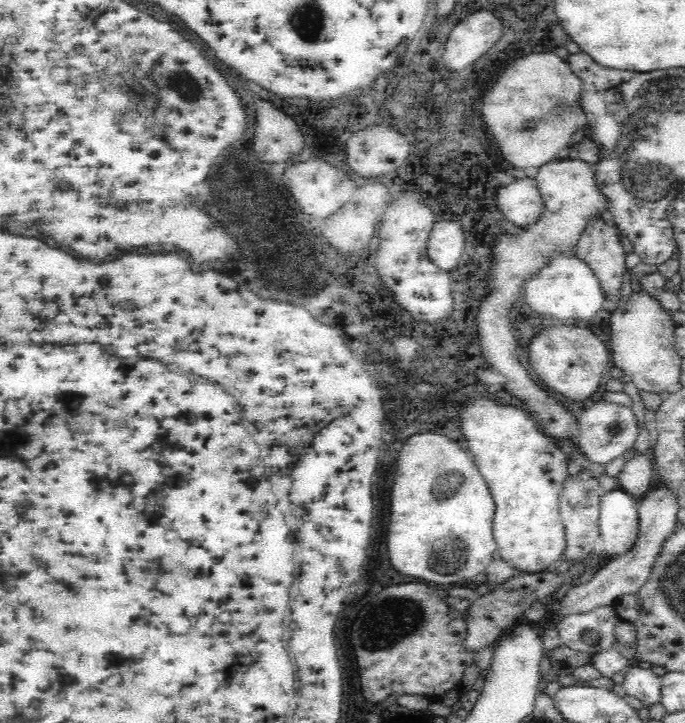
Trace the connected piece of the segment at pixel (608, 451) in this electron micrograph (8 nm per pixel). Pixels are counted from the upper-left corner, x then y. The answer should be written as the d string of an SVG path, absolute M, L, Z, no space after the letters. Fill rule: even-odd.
M603 398L591 403L590 408L583 408L579 414L581 427L579 428L578 452L581 455L584 454L583 457L587 457L592 462L606 466L614 458L628 453L635 444L640 430L636 425L636 417L631 406L616 404Z

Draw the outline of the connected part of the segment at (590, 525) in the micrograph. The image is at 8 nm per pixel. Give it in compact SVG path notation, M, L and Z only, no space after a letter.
M581 469L577 474L566 476L566 480L563 484L564 488L560 490L560 502L559 502L559 515L563 520L567 547L563 559L574 560L575 562L586 557L591 550L593 550L594 542L599 538L599 516L601 511L601 502L603 499L604 490L600 486L600 482L592 474L592 470Z

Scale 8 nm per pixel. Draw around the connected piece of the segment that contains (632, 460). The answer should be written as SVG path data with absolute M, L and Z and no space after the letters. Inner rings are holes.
M636 455L629 457L616 476L619 488L640 502L653 486L655 467L652 457Z

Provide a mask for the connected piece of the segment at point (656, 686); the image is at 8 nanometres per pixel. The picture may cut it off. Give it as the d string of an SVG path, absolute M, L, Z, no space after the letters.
M636 662L626 666L623 670L624 681L622 687L625 694L634 696L645 706L660 704L662 694L662 677L652 669L641 668Z

